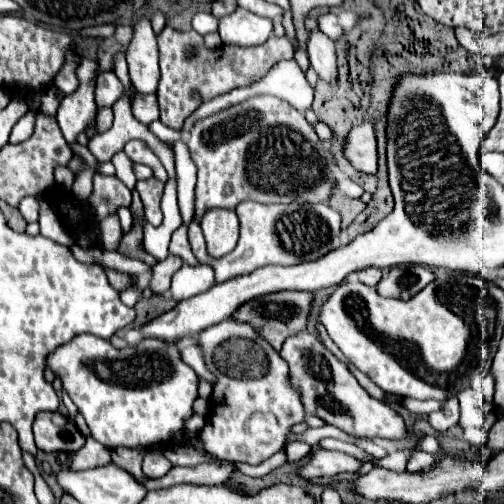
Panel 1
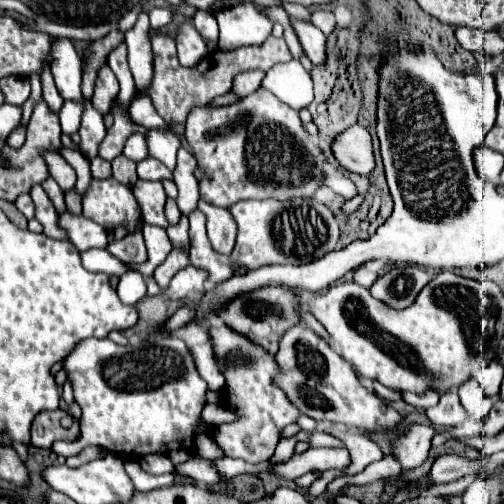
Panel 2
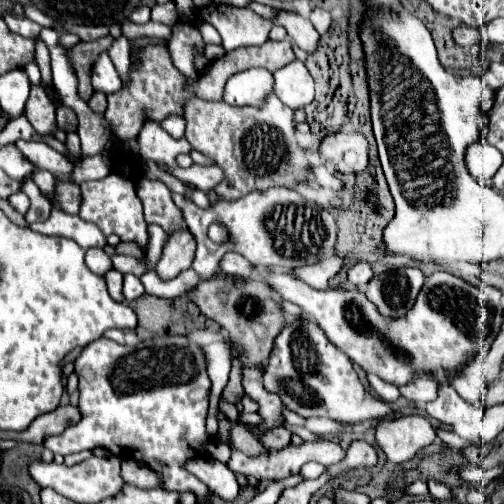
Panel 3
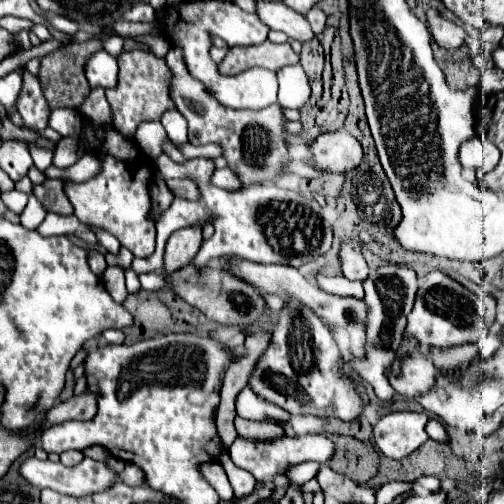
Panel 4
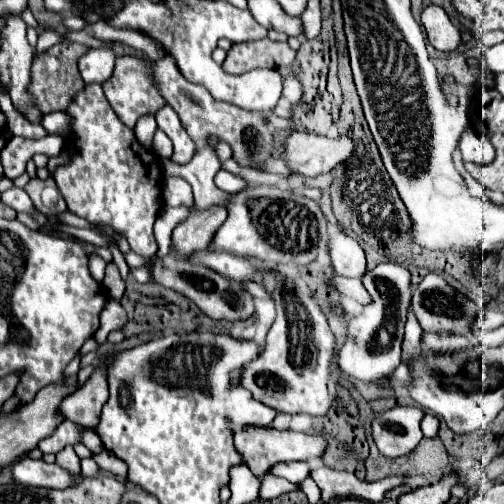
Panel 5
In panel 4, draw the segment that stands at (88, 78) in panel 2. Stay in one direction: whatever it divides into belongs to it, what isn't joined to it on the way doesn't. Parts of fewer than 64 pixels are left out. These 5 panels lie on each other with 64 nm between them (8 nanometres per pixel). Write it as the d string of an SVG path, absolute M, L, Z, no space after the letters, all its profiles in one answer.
M92 38L82 44L66 44L60 50L42 58L38 80L40 80L40 84L44 84L44 96L46 96L50 108L76 108L82 104L84 96L90 94L90 84L84 76L84 66L86 66L88 58L98 50L102 50L102 40Z

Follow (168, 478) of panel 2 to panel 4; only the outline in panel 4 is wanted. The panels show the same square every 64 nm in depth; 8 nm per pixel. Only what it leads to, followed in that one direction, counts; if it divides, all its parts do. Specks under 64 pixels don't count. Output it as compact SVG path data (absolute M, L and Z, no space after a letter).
M126 462L126 466L124 466L124 470L122 470L122 474L118 476L124 484L128 484L128 486L140 486L140 484L144 484L146 480L144 480L144 472L136 466L136 464L130 464L130 462Z

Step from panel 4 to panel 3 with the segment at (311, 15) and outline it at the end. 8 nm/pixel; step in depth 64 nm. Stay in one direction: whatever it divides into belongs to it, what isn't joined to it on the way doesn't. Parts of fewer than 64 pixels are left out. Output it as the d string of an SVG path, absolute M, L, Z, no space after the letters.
M314 8L312 14L310 14L310 22L314 24L314 28L316 28L320 34L326 34L326 32L330 30L330 24L332 24L332 14L326 12L326 10Z

